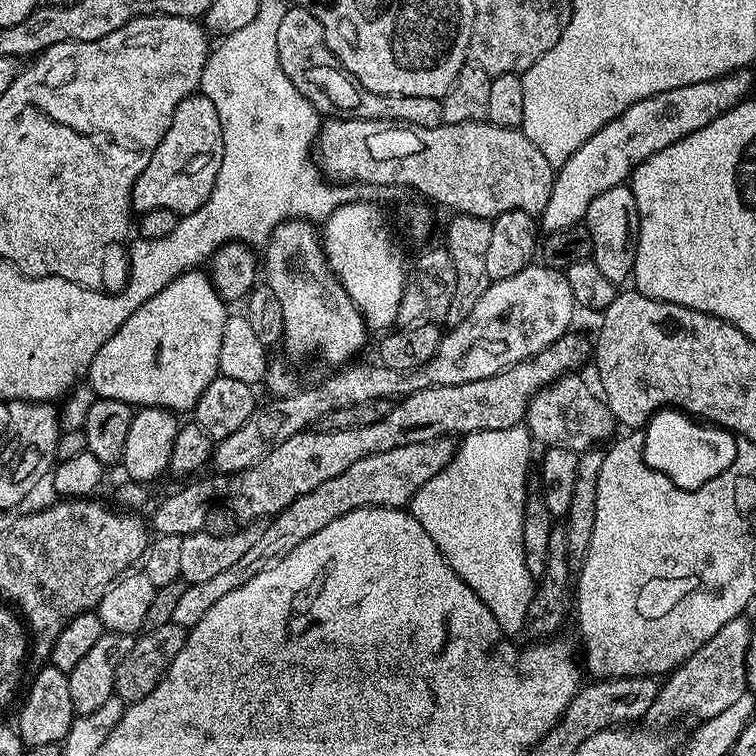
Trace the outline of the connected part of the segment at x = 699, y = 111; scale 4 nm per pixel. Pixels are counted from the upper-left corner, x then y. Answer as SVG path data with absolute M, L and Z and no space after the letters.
M751 67L738 68L713 80L694 82L694 86L678 86L674 90L642 98L642 102L634 102L634 106L618 114L618 118L606 122L598 134L586 138L586 142L570 154L568 161L559 165L552 181L550 202L546 202L538 217L539 227L549 234L579 225L588 212L590 202L594 202L598 194L625 183L634 169L646 162L646 158L658 154L658 150L666 150L666 146L674 146L674 142L686 138L686 134L694 134L694 130L710 126L714 118L749 99L752 71Z

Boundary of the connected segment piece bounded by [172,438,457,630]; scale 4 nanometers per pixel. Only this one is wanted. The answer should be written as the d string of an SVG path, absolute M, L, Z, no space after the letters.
M441 438L433 440L431 444L398 446L394 450L386 450L386 454L370 454L370 458L358 458L354 466L342 470L342 474L337 474L335 478L322 482L322 486L310 490L310 494L294 498L290 506L286 506L261 527L260 536L254 546L250 546L250 550L246 550L246 554L242 554L242 558L238 558L234 566L221 570L215 578L210 578L207 582L185 587L181 600L176 603L172 623L186 630L192 629L195 624L202 622L202 618L206 618L214 602L221 600L225 594L230 594L230 590L238 590L238 586L250 582L254 574L266 570L271 564L290 554L294 546L306 542L310 534L318 534L318 530L330 526L330 522L334 522L334 518L342 518L342 514L350 514L359 508L404 508L411 505L412 495L452 459L457 445L451 443L451 439Z

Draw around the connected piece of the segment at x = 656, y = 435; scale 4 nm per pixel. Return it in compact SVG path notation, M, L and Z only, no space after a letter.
M670 406L657 411L645 424L643 433L643 460L651 469L666 474L682 490L693 492L700 489L706 482L712 481L718 474L729 469L737 458L737 437L728 429L696 421L687 413Z

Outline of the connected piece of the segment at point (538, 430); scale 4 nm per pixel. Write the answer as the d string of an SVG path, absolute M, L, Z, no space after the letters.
M568 373L560 376L554 383L540 388L528 403L524 422L528 431L537 443L547 447L573 449L577 454L603 443L616 430L612 411L603 399L596 395L579 373Z

